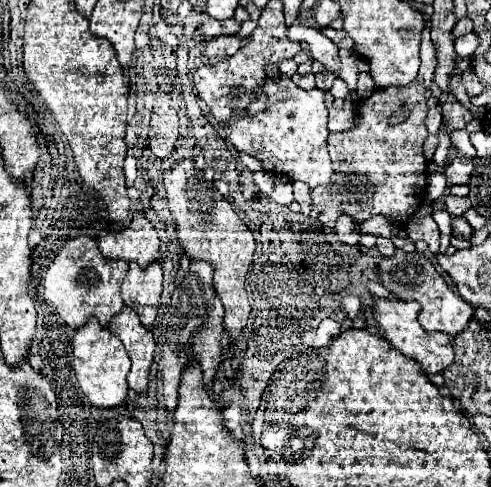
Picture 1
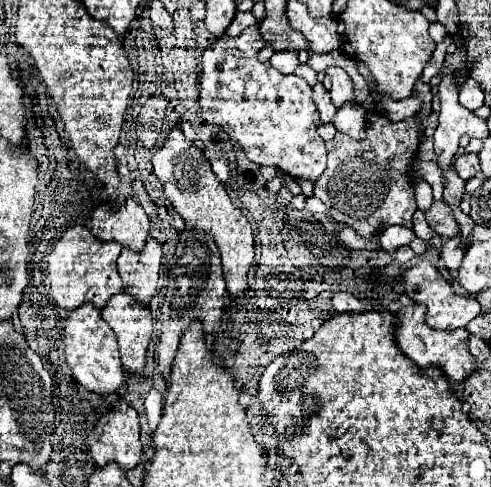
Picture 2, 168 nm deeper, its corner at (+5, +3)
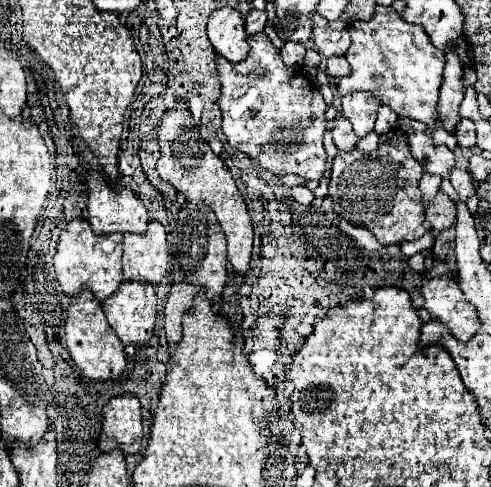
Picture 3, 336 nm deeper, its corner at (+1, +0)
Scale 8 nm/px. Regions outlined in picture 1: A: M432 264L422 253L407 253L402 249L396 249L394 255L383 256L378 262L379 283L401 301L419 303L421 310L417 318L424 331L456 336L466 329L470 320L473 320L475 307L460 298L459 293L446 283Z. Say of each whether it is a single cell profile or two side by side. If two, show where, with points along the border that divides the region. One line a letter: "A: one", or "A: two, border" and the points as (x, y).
A: one

